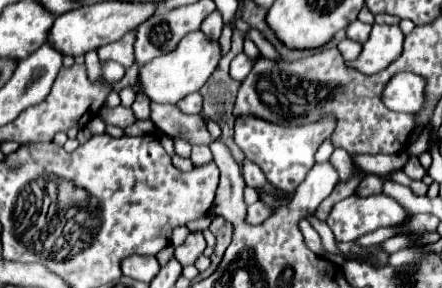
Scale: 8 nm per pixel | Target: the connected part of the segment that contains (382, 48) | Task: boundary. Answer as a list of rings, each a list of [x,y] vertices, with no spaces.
[[[373,24],[369,40],[363,44],[363,52],[356,60],[346,62],[346,65],[357,69],[361,74],[377,74],[401,56],[403,38],[405,36],[399,26]]]

